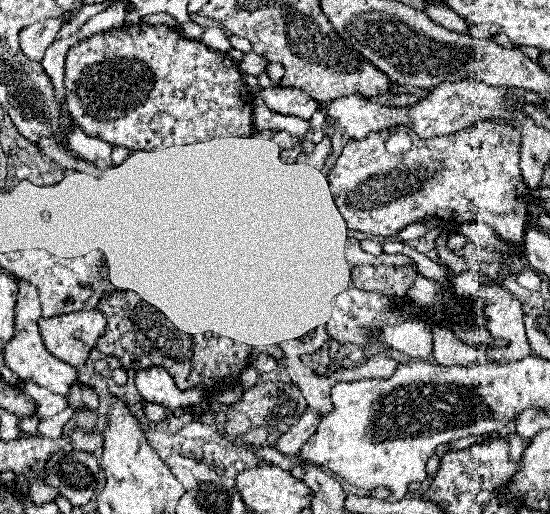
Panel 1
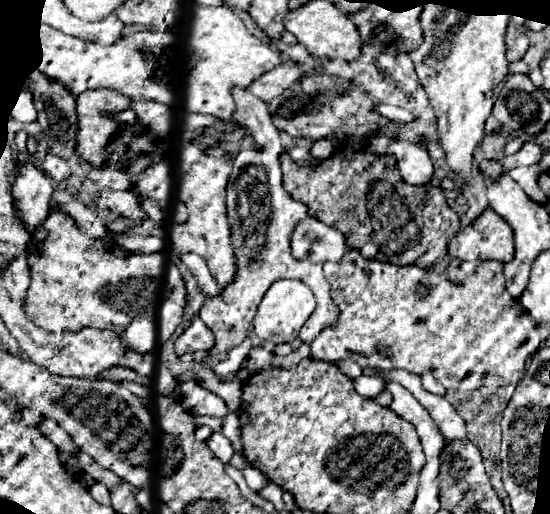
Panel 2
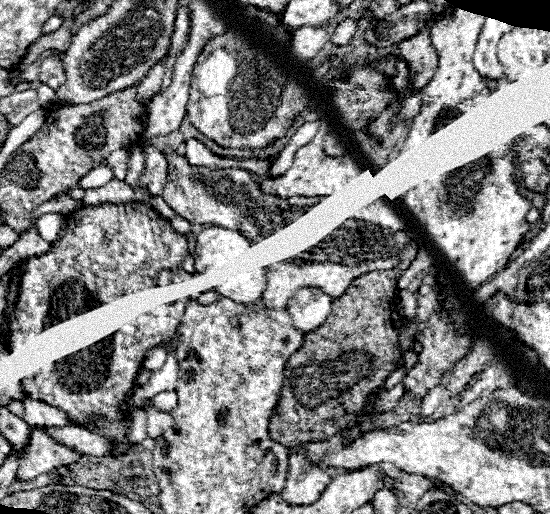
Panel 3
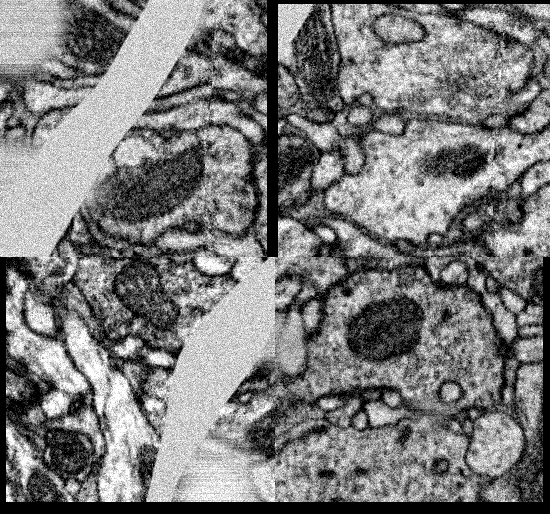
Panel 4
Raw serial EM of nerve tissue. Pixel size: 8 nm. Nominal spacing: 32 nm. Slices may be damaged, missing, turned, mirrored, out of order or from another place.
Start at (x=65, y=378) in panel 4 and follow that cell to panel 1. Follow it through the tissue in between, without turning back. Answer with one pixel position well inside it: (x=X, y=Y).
(x=27, y=355)

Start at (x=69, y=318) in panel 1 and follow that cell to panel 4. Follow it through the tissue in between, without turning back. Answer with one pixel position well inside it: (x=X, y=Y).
(x=40, y=316)

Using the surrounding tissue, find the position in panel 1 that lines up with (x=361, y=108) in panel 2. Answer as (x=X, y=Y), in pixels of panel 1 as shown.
(x=221, y=427)

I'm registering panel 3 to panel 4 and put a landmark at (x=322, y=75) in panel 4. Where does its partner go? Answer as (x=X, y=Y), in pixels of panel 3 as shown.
(x=372, y=240)

